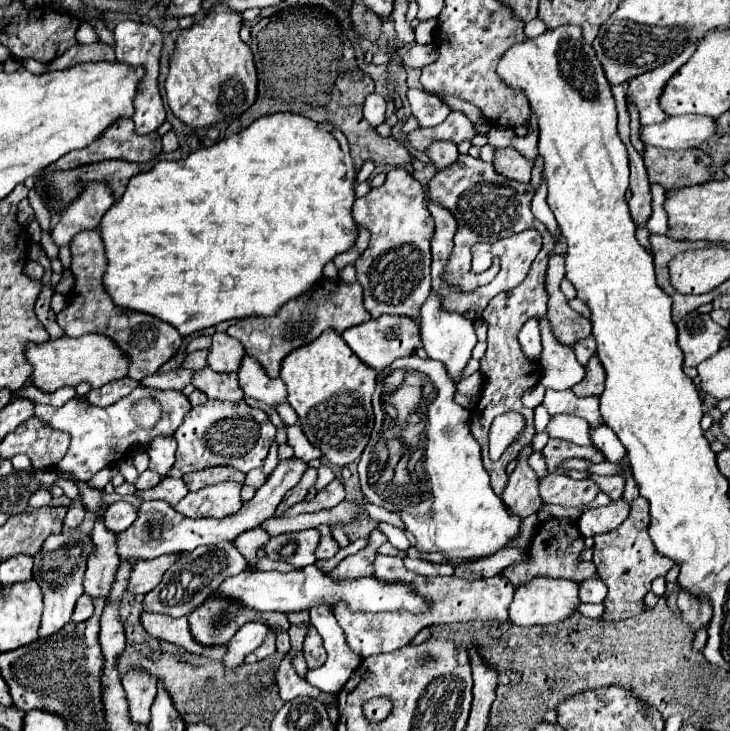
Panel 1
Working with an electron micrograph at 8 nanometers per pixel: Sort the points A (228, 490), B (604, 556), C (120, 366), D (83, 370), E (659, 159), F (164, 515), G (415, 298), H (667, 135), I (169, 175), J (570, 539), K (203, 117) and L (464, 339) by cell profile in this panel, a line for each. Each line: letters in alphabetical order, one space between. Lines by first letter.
A
B
C D
E
F
G
H
I
J
K
L

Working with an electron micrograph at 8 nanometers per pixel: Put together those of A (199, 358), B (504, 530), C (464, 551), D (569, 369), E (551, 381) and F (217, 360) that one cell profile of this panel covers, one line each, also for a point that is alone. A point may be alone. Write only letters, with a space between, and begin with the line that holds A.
A
B C
D E
F

